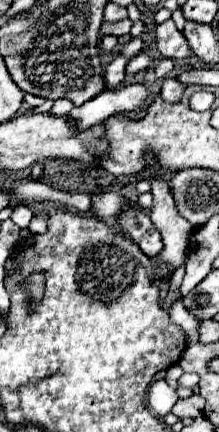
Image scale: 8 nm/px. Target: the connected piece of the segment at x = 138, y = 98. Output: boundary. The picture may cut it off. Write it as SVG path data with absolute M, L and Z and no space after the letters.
M130 84L130 86L118 88L118 90L104 90L90 102L86 102L78 108L72 108L66 118L74 118L74 122L78 122L78 126L82 126L82 130L88 130L90 126L94 126L114 114L144 108L146 98L148 98L148 90L142 84Z

